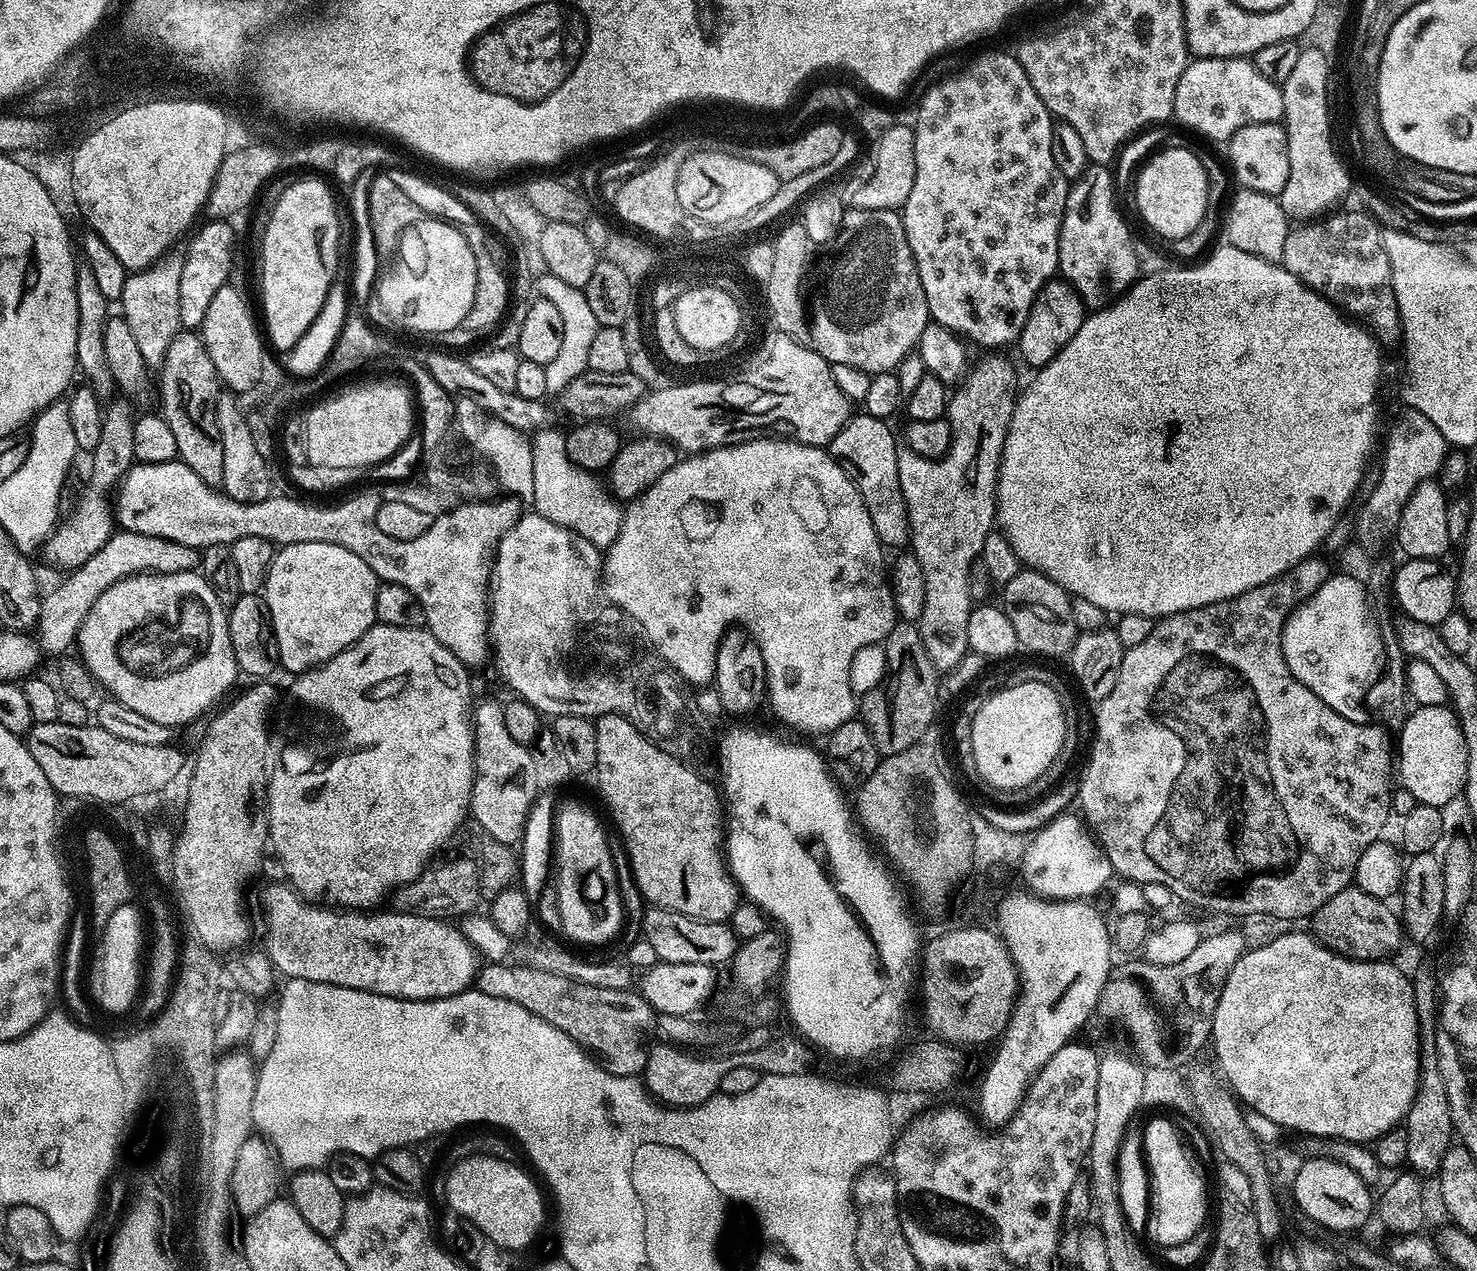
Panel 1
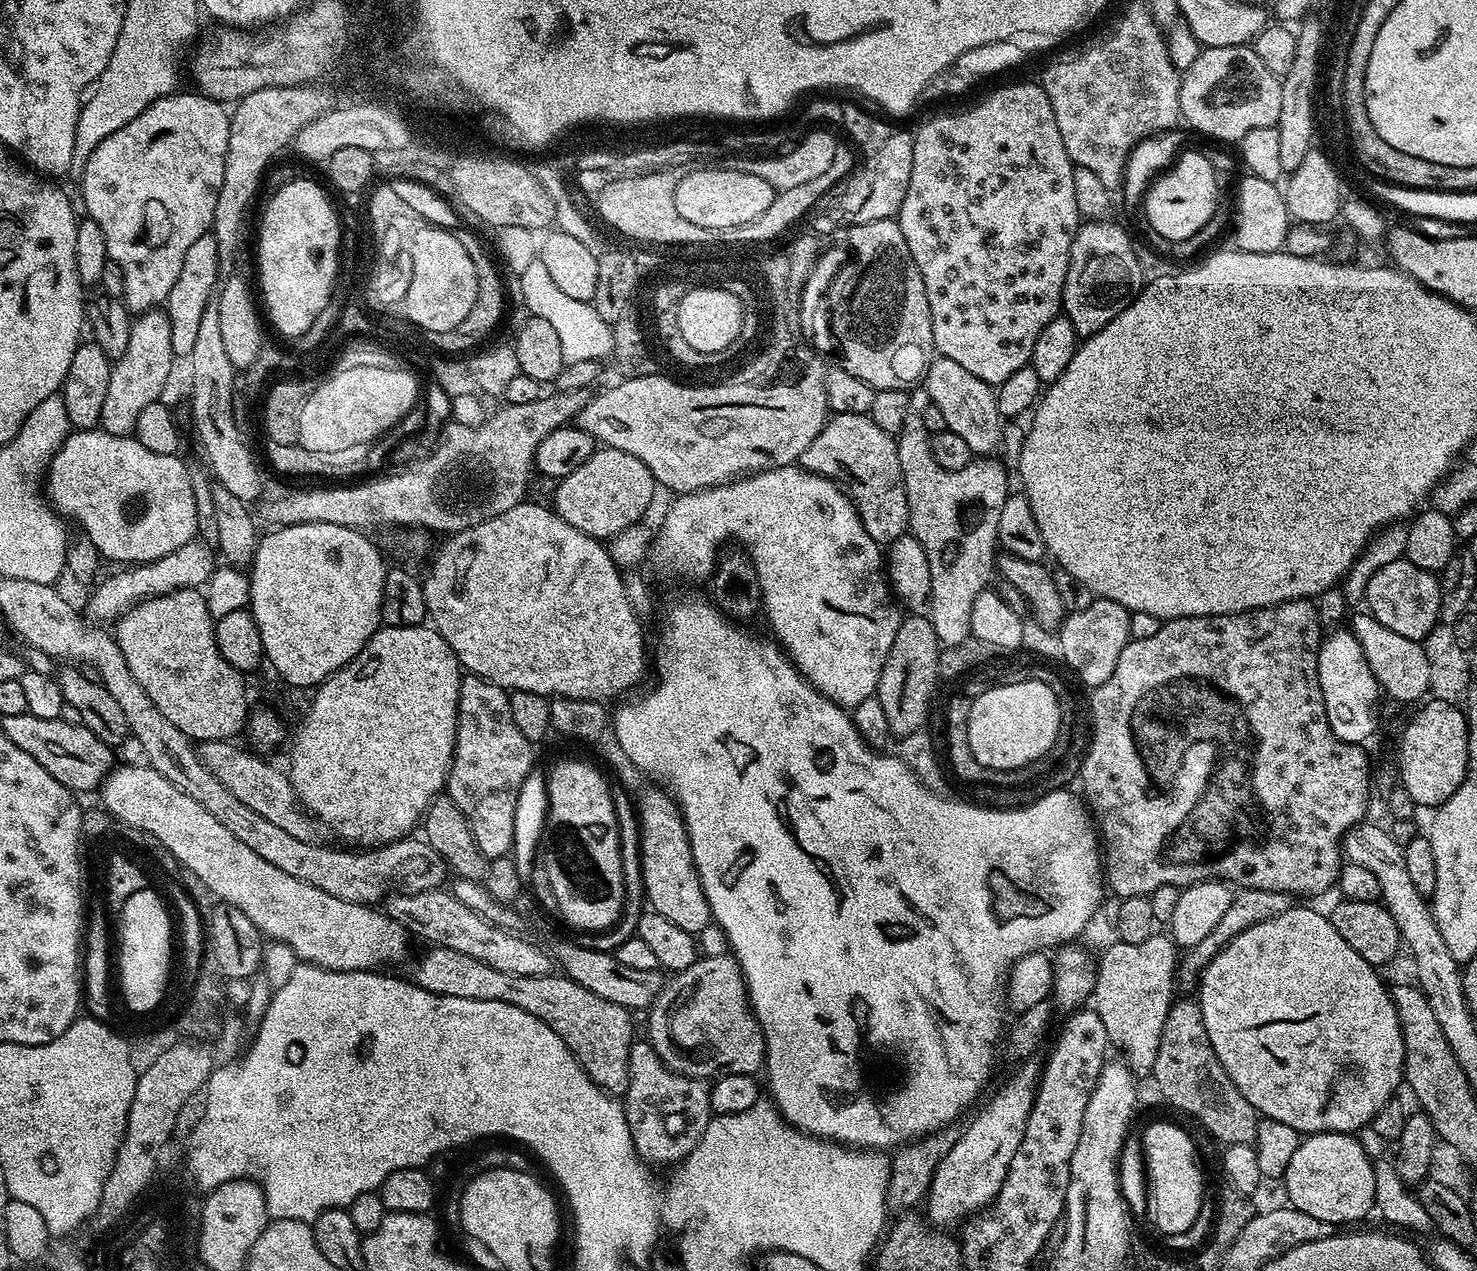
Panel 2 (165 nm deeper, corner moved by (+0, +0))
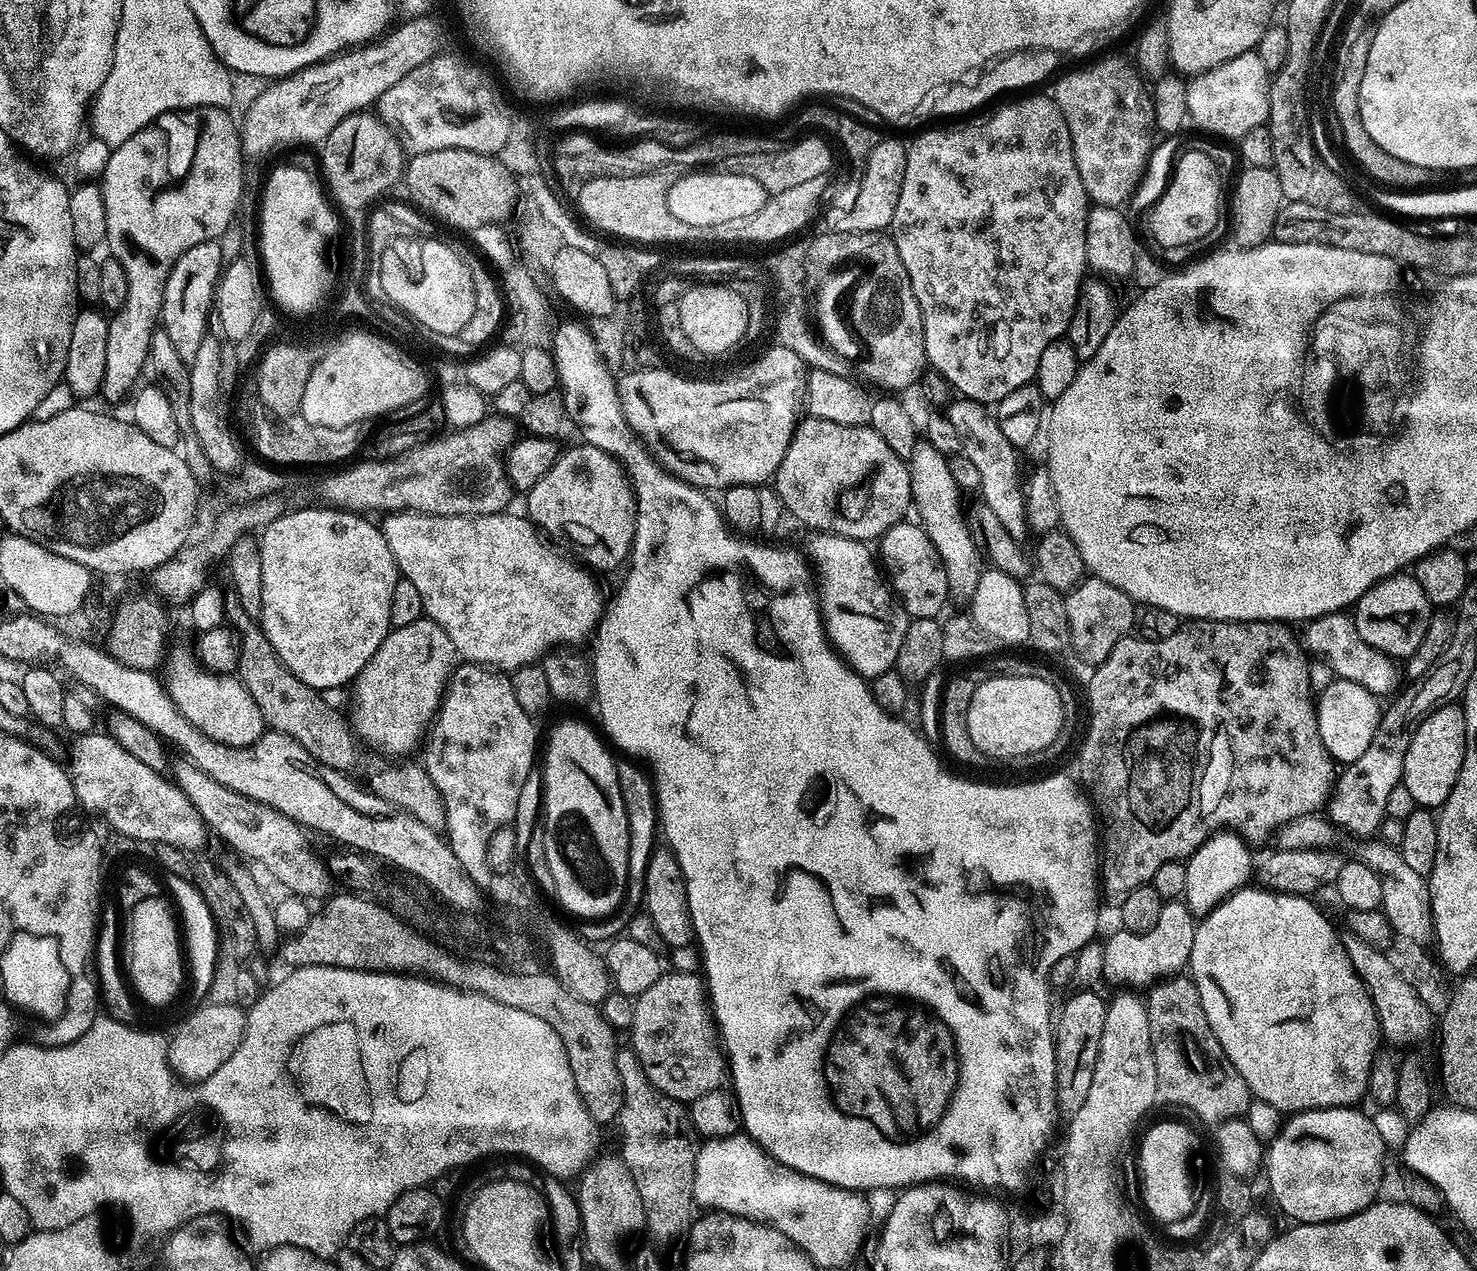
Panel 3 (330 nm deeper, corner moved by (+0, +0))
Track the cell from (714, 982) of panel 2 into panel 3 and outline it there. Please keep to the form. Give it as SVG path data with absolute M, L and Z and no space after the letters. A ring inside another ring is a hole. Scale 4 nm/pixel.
M668 970L648 990L640 996L635 997L633 1003L636 1005L632 1008L632 1041L630 1041L630 1047L636 1053L637 1058L640 1059L640 1065L648 1081L662 1094L666 1094L670 1098L681 1102L691 1102L694 1098L702 1098L702 1094L710 1094L710 1090L721 1087L726 1080L726 1058L722 1053L722 1045L718 1039L718 1030L714 1025L709 1007L706 1005L705 988L706 985L703 979L697 973L695 976L692 972L670 972ZM676 1064L688 1064L688 1072L676 1072Z

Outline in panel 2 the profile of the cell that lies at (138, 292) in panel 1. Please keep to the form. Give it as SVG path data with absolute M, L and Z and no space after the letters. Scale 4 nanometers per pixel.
M153 310L139 313L132 321L130 342L126 350L113 363L110 387L106 390L106 402L102 402L99 427L119 436L129 435L135 429L138 414L146 406L157 403L168 384L172 372L172 347L170 346L170 318L167 311Z

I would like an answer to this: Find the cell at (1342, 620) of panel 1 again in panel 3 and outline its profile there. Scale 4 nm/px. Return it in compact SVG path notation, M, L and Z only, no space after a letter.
M1334 678L1318 694L1315 705L1318 734L1333 761L1347 766L1362 758L1366 746L1370 746L1370 738L1374 738L1374 730L1382 715L1382 704L1377 696L1358 682Z

